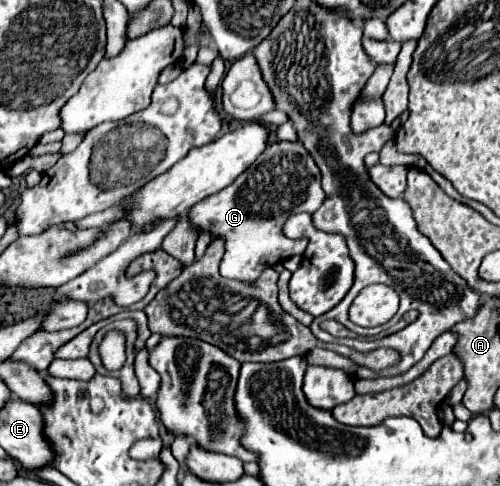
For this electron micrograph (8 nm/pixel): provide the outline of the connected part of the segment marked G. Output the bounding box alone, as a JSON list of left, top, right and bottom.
[189,142,323,282]

